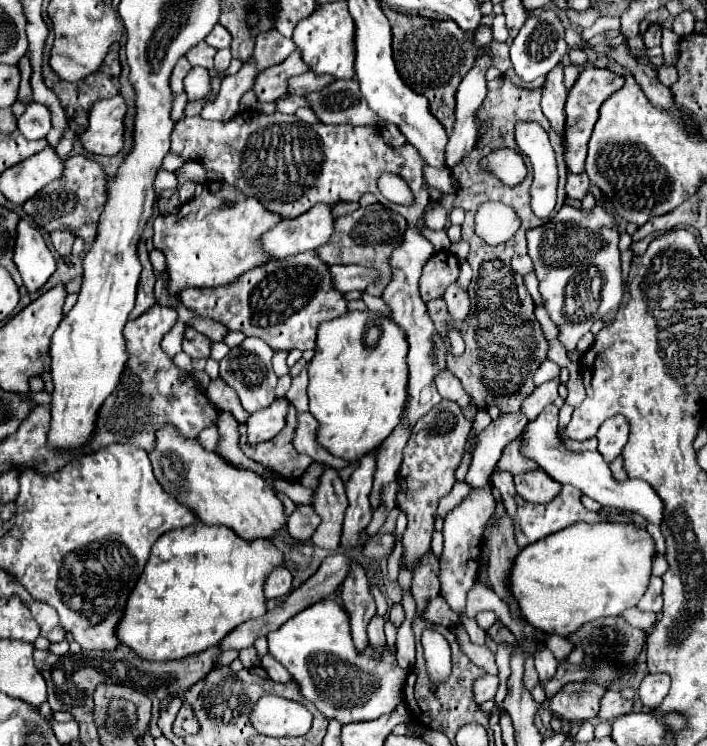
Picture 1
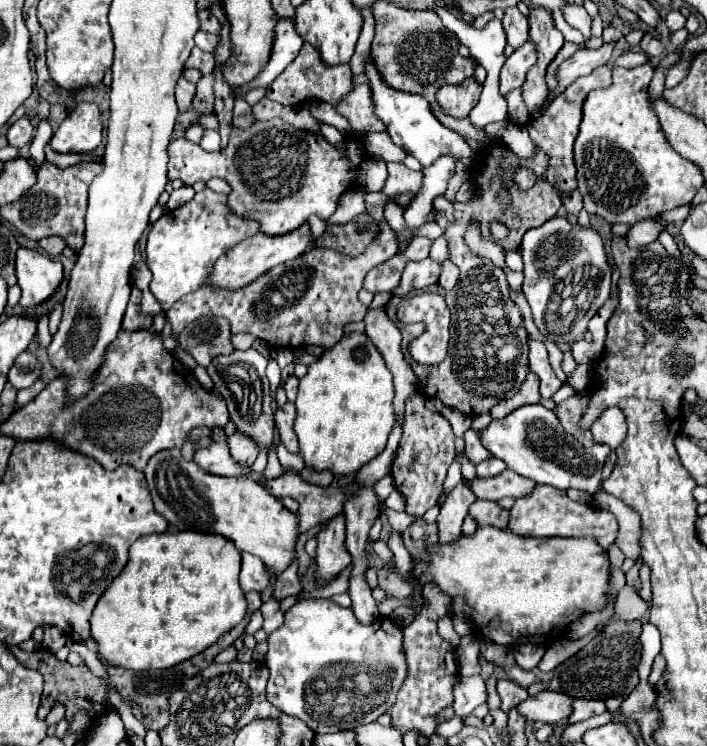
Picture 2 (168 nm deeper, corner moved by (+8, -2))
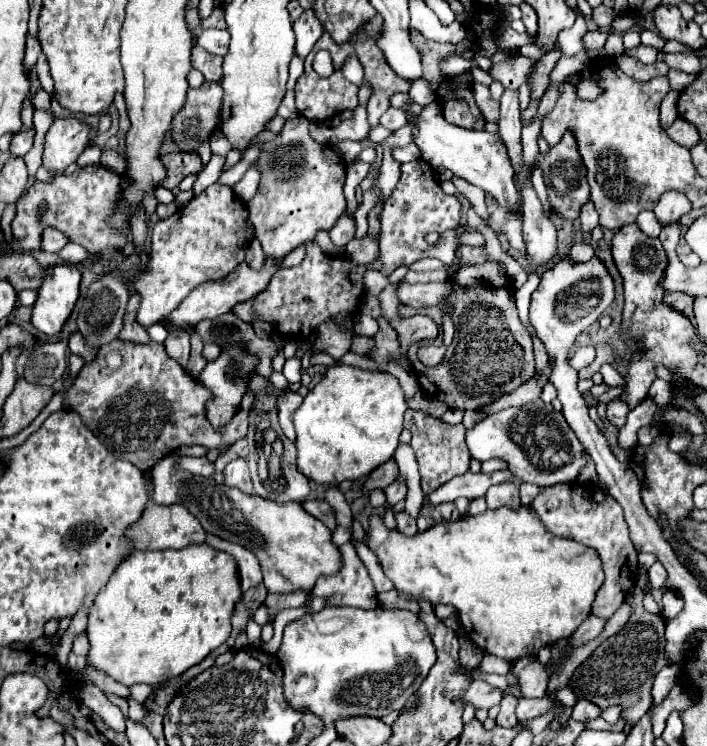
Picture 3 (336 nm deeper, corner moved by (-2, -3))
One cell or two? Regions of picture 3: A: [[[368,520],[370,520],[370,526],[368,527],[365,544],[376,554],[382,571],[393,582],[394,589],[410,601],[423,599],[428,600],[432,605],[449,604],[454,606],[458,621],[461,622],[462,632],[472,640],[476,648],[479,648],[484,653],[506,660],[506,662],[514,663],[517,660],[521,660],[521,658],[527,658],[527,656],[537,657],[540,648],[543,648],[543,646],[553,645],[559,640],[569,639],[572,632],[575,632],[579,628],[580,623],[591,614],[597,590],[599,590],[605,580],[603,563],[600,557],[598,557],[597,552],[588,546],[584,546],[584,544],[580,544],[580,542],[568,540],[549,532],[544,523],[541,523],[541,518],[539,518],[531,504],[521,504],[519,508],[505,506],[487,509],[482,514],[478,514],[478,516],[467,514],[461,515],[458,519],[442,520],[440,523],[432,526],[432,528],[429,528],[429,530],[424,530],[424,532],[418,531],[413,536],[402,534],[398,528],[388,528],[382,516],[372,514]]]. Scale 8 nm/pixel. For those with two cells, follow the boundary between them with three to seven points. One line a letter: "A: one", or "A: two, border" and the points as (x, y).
A: one

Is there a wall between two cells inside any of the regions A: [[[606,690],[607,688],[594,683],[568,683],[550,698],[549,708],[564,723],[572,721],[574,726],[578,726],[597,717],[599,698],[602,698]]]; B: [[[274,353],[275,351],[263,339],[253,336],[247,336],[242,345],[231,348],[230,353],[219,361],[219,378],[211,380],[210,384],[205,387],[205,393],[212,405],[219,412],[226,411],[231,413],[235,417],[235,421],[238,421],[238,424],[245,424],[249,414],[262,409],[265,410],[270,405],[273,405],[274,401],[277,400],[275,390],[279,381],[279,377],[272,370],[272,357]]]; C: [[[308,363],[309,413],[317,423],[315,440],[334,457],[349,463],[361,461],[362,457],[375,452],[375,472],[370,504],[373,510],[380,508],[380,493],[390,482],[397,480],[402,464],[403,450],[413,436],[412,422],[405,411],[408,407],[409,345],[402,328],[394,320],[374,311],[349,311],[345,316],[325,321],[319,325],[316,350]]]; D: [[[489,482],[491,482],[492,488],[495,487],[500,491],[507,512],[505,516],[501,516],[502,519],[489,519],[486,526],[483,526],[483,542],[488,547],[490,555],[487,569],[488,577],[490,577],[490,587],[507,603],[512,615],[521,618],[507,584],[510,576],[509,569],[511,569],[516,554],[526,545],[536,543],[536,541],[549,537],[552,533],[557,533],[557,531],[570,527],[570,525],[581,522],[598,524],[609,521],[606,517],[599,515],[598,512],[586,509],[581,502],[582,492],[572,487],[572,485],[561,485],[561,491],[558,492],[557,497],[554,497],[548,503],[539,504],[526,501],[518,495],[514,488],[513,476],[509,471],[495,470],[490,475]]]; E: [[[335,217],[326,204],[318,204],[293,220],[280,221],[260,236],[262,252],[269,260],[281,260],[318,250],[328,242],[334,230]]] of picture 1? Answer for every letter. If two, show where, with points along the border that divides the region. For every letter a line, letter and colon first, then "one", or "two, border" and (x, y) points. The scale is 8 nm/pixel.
A: one
B: two, border (218, 378), (221, 378), (236, 393), (239, 403), (248, 414)
C: two, border (404, 412), (399, 417), (399, 421), (392, 432), (375, 451)
D: two, border (506, 514), (511, 518), (515, 543), (520, 549)
E: one

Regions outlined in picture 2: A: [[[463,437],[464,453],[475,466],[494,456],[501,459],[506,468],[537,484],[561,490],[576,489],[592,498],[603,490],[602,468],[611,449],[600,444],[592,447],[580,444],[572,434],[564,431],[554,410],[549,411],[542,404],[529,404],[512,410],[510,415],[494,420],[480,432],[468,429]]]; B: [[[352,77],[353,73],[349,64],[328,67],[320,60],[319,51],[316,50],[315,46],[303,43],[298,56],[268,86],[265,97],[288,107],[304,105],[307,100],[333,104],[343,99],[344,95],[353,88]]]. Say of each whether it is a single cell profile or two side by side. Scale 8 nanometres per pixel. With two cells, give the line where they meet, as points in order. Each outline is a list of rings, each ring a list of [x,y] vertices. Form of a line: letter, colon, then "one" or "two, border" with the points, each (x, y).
A: two, border (480, 432), (481, 443), (493, 455)
B: one

